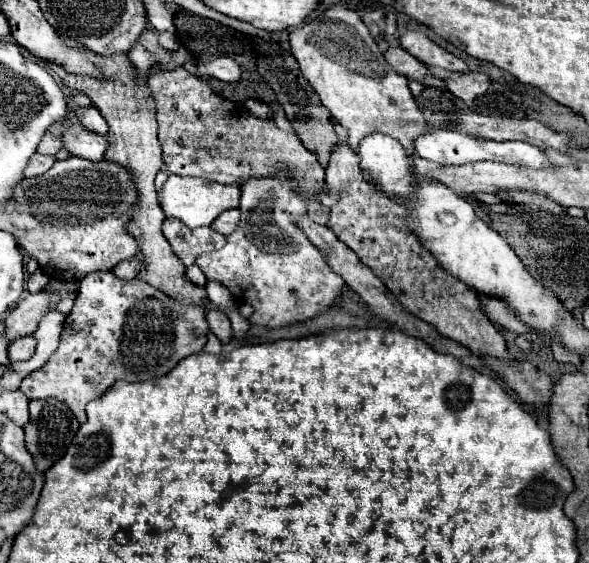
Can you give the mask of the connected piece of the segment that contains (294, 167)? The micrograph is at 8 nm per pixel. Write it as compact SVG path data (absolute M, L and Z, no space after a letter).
M185 67L163 69L149 75L147 87L155 101L159 143L163 147L163 161L169 173L195 175L225 185L243 185L249 177L267 177L287 169L293 171L301 185L307 215L315 223L327 225L329 207L315 199L315 193L325 183L325 171L295 133L283 131L273 121L255 117L245 105L217 95L207 81L191 75Z

